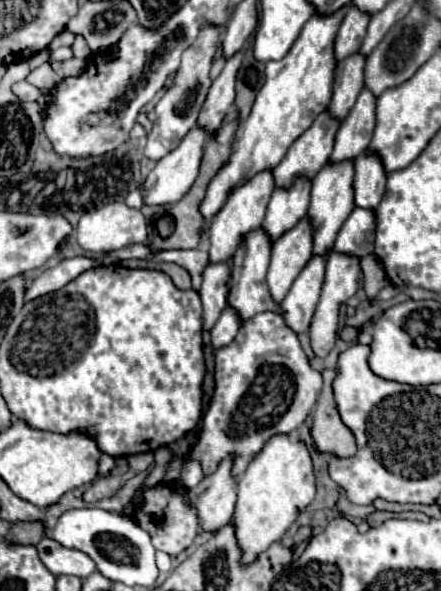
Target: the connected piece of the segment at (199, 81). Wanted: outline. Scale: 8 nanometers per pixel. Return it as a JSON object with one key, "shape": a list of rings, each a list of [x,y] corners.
{"shape":[[[202,28],[198,40],[182,54],[182,64],[180,70],[176,74],[176,80],[172,84],[172,88],[162,96],[162,100],[156,104],[156,122],[154,122],[154,130],[148,136],[148,144],[144,148],[144,156],[152,162],[158,162],[162,156],[166,156],[168,152],[172,152],[182,138],[196,126],[196,118],[198,112],[206,100],[208,88],[210,88],[210,62],[212,56],[218,48],[218,40],[220,40],[220,32],[224,32],[224,28]]]}

